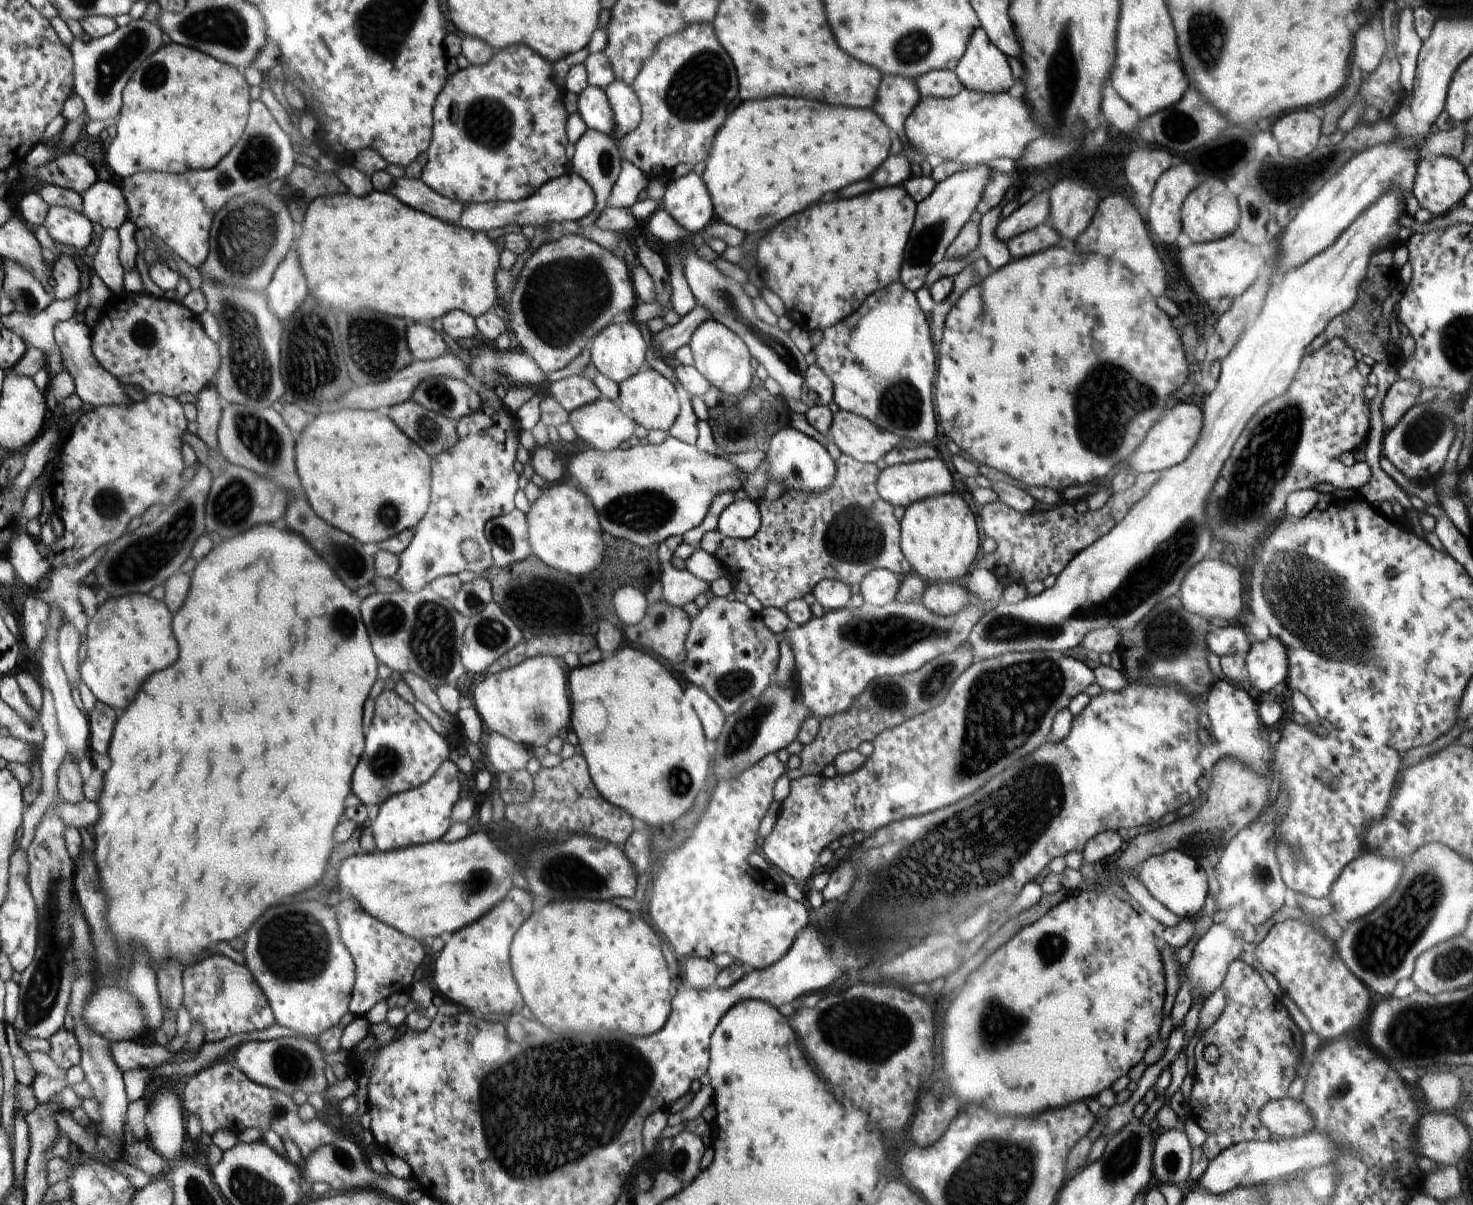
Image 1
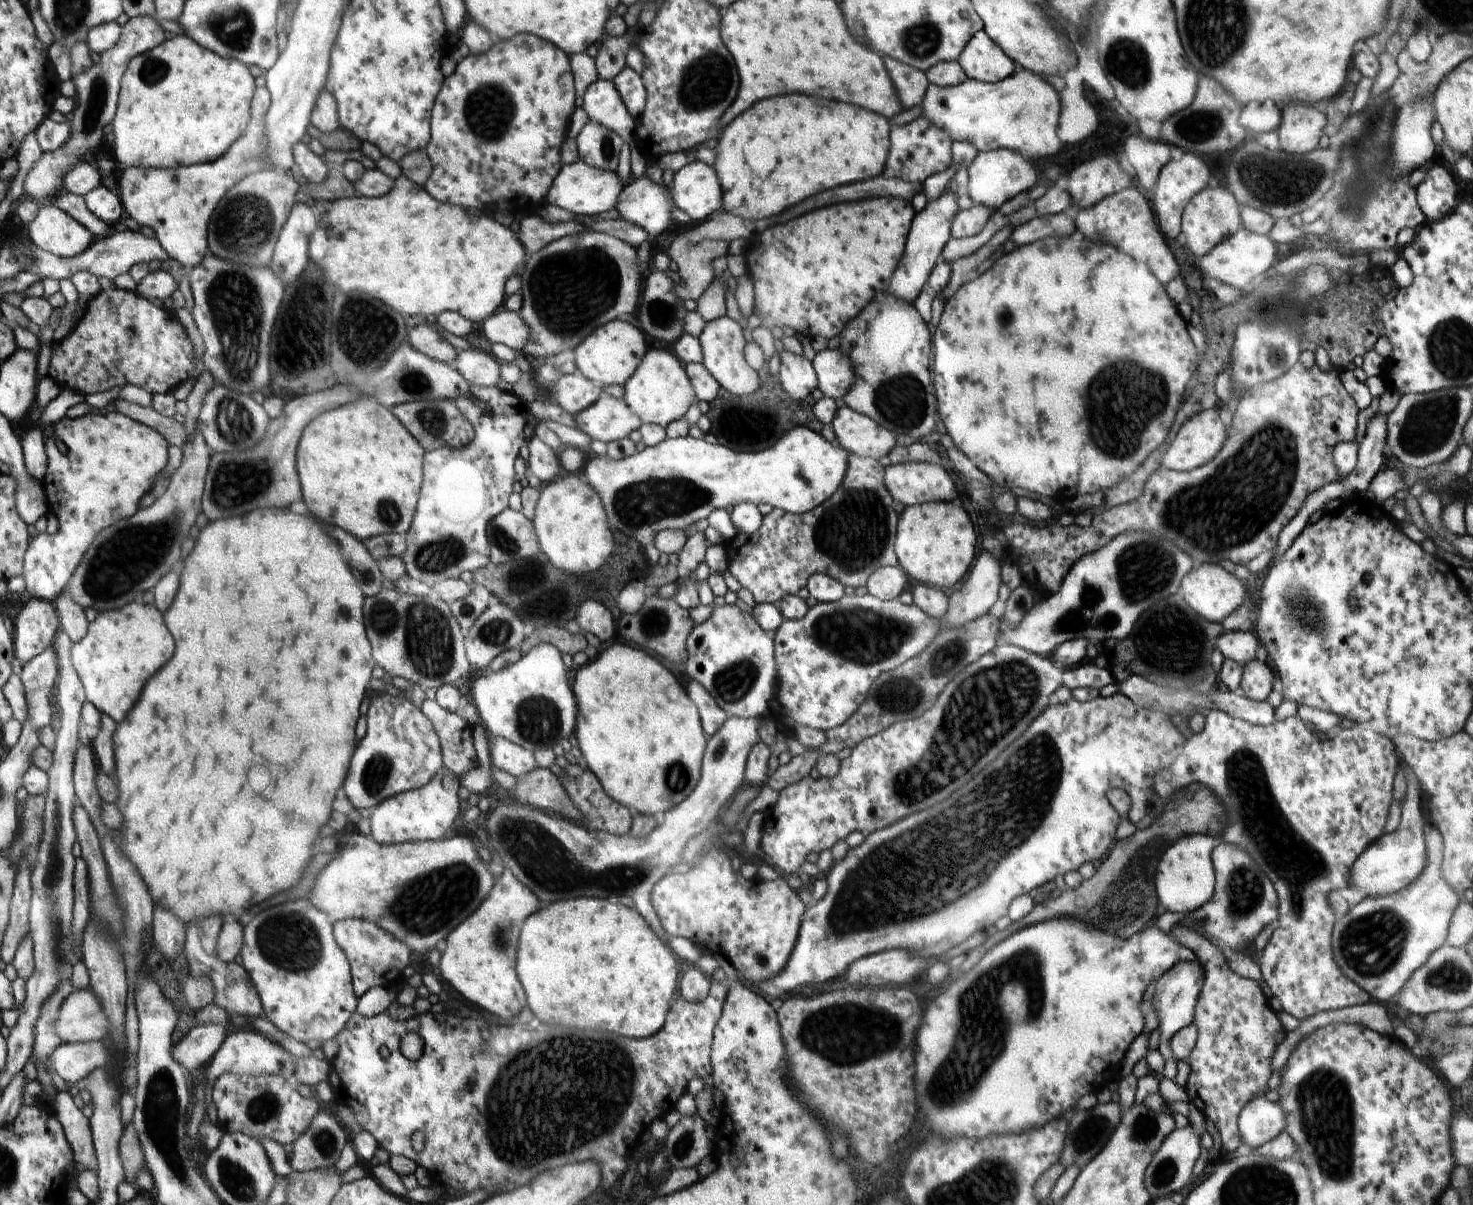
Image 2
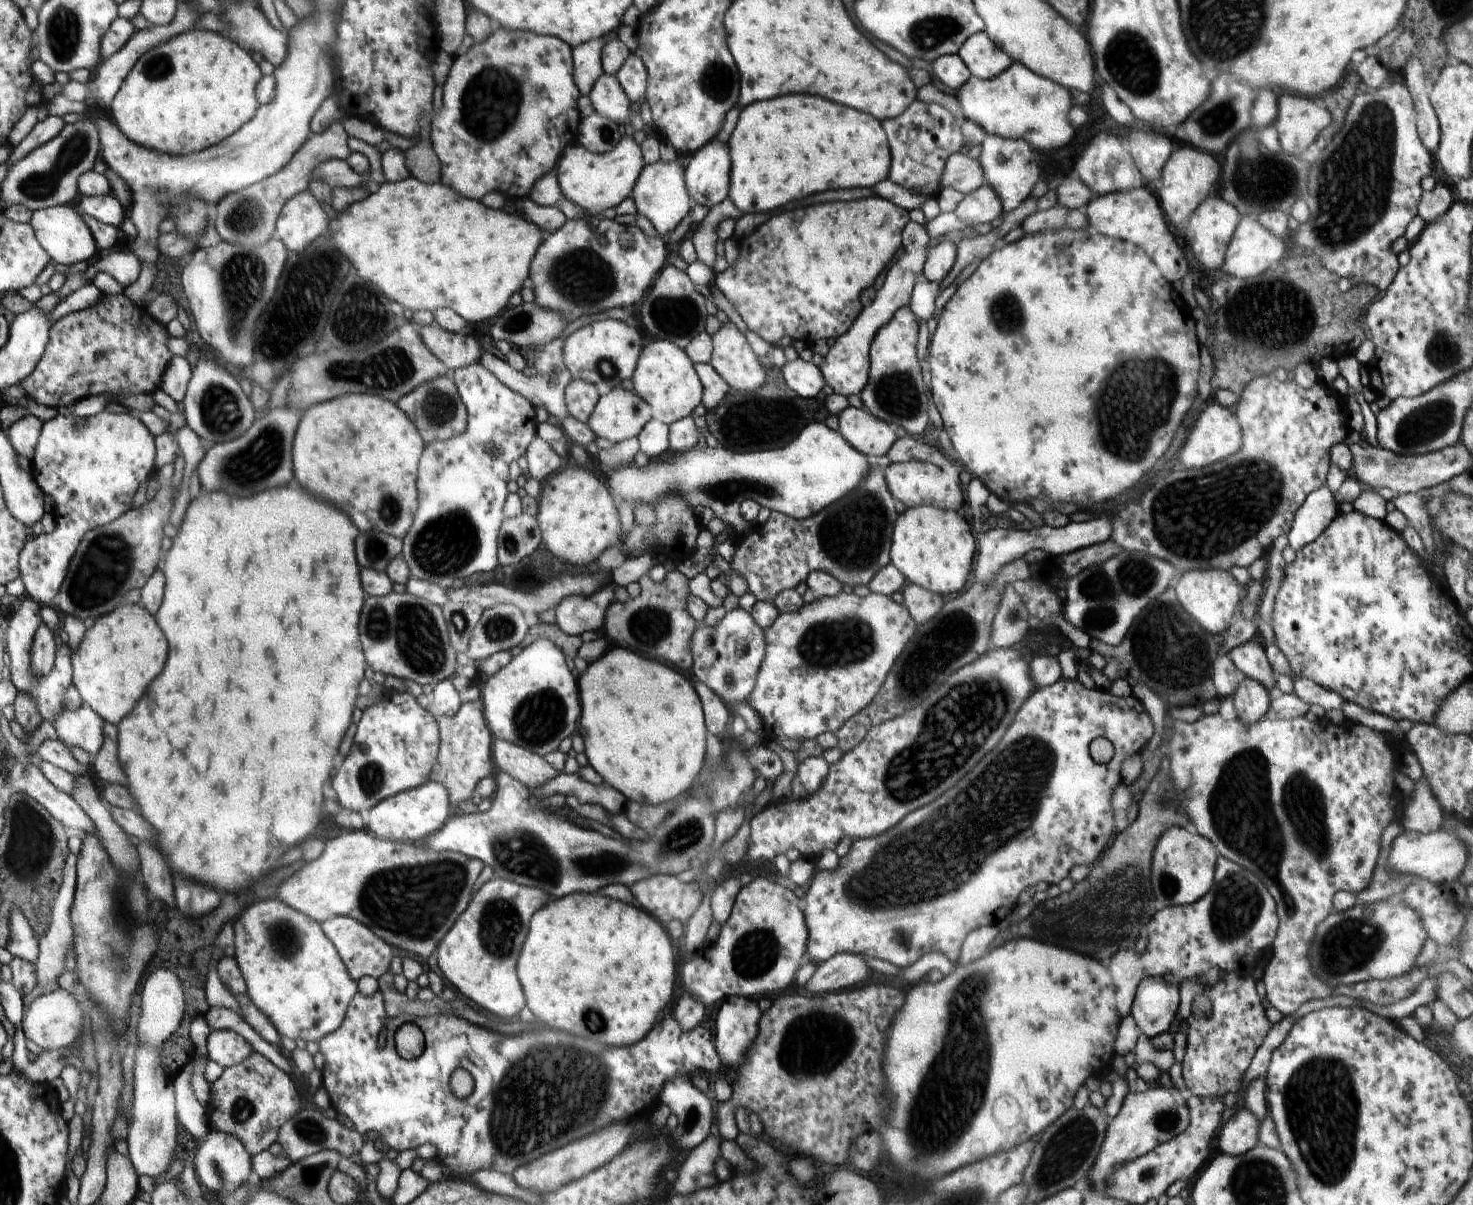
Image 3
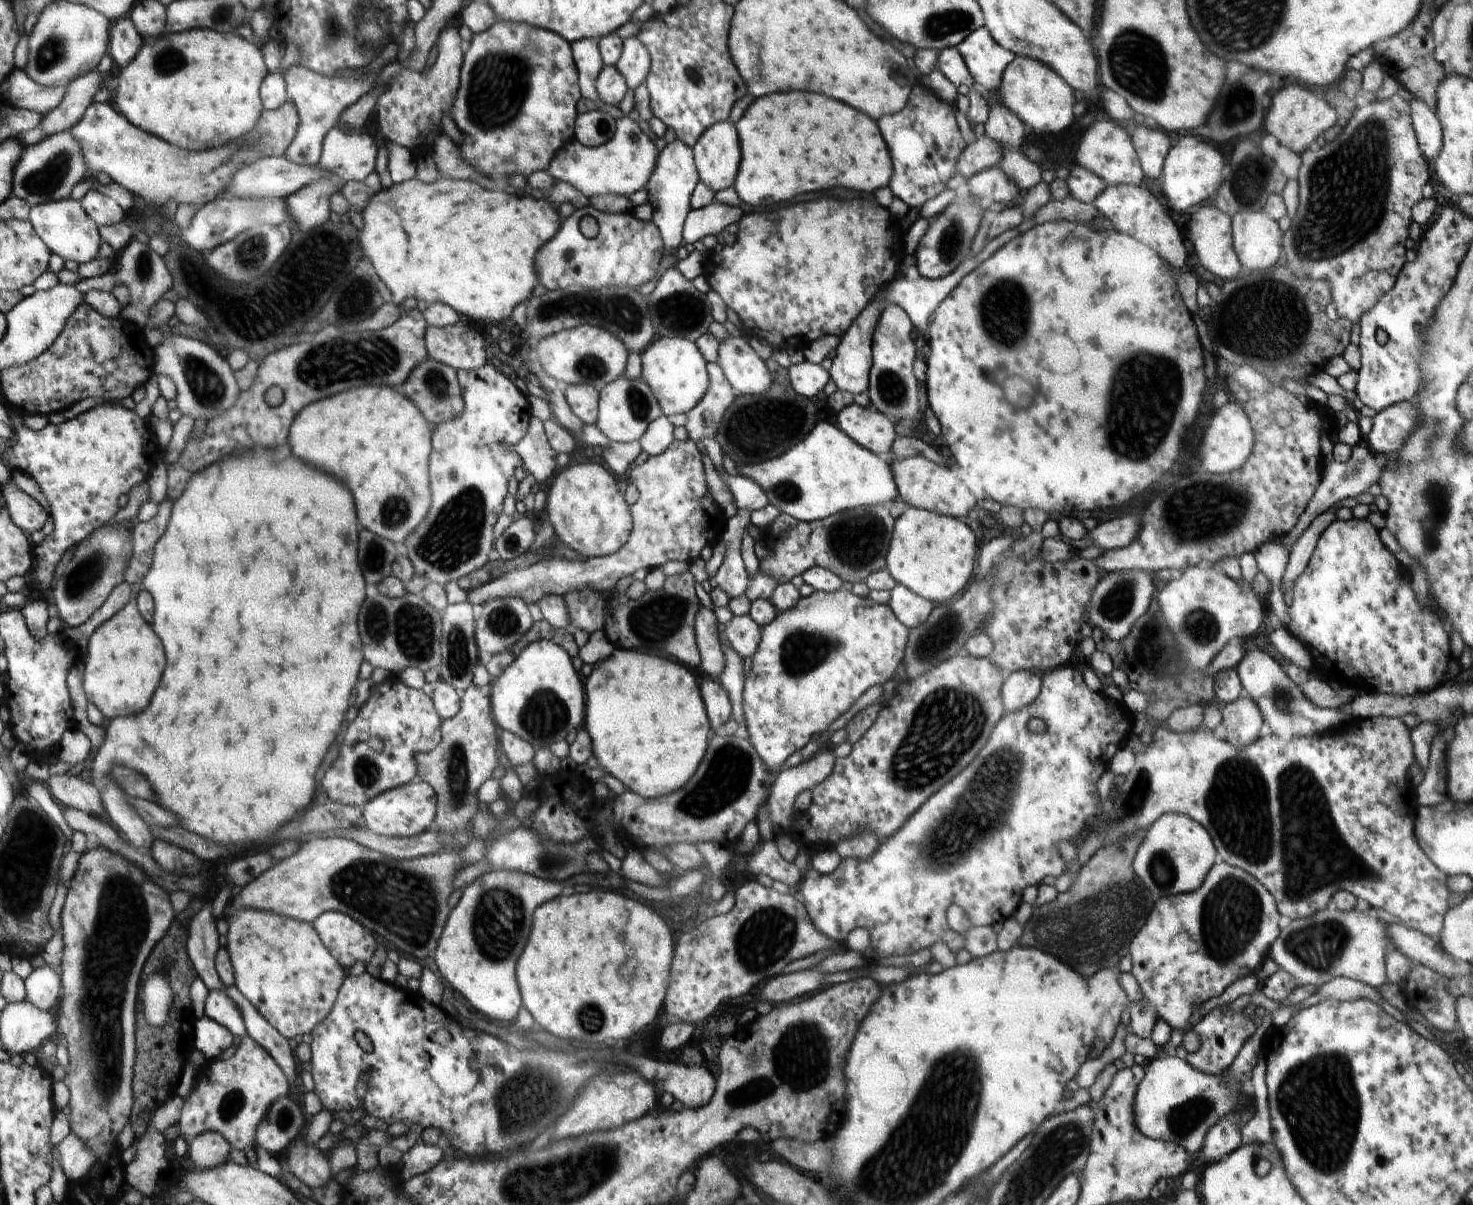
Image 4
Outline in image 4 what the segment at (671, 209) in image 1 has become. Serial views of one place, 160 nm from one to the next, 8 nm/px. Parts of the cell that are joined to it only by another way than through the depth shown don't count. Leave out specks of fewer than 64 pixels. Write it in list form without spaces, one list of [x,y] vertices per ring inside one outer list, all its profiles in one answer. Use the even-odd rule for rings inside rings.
[[[729,121],[712,125],[691,148],[701,181],[716,193],[735,184],[742,166],[735,124]]]

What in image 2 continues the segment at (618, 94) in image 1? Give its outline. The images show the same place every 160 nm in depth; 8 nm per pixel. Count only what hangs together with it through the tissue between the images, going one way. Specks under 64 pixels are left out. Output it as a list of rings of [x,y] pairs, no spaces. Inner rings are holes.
[[[628,66],[612,81],[623,99],[628,112],[636,118],[642,118],[644,100],[647,100],[647,90],[644,90],[643,78],[640,78],[638,72],[634,72],[634,69]]]

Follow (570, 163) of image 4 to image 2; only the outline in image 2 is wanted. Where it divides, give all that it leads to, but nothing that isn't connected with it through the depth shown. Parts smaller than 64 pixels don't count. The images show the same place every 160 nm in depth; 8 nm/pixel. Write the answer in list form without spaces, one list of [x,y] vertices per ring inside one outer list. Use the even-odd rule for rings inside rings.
[[[579,160],[563,166],[562,172],[555,178],[544,201],[547,204],[560,206],[575,215],[583,214],[594,217],[618,206],[624,186],[626,187],[618,179],[616,171],[605,171]]]

